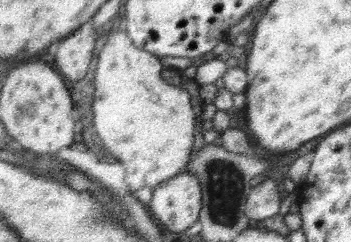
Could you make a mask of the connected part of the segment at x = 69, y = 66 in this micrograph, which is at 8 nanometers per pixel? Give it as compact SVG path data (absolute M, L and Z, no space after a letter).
M89 20L59 41L55 62L58 72L68 85L81 80L95 62L98 44L97 32L93 26L93 22Z

